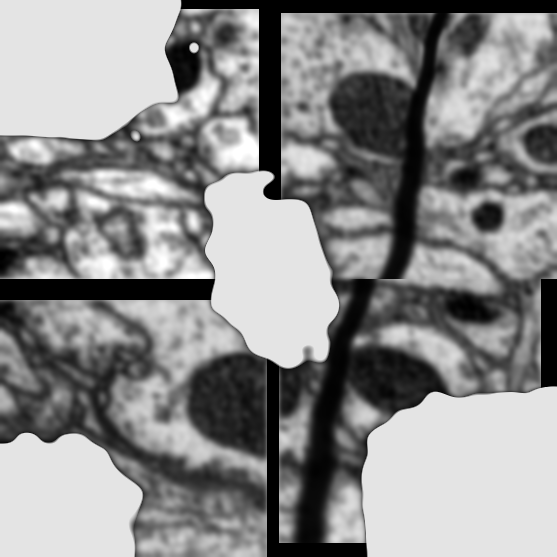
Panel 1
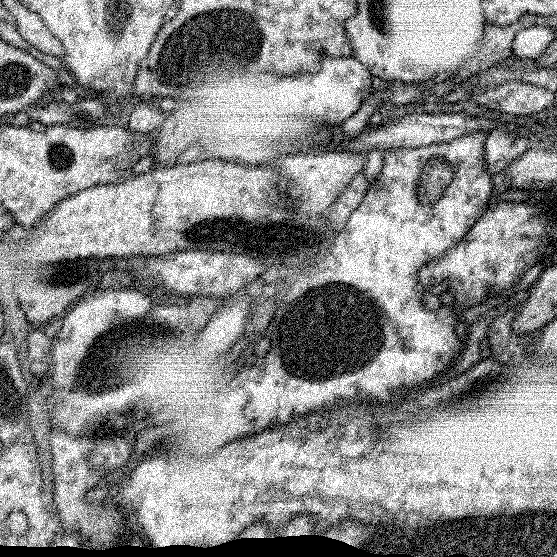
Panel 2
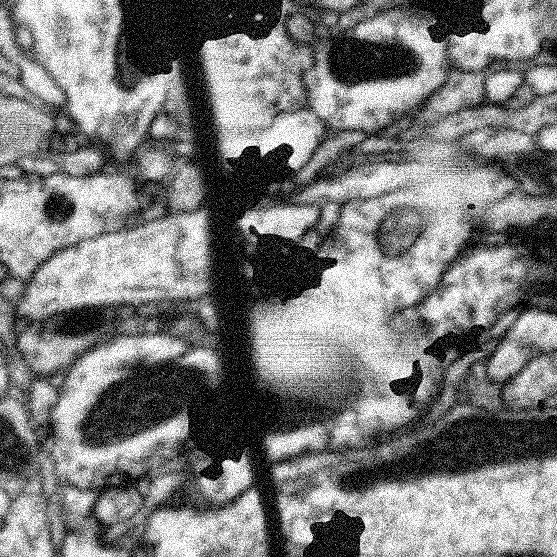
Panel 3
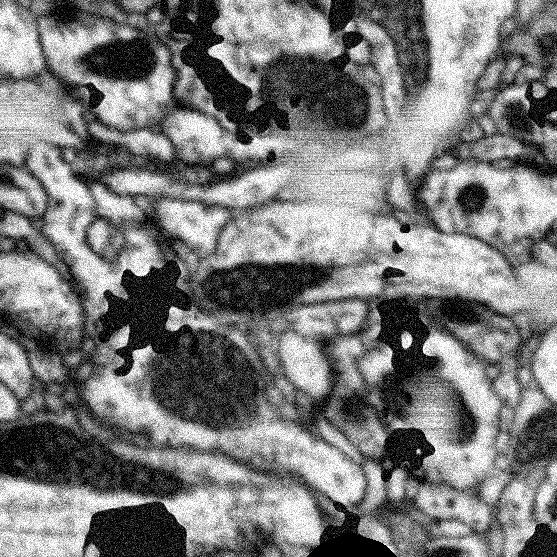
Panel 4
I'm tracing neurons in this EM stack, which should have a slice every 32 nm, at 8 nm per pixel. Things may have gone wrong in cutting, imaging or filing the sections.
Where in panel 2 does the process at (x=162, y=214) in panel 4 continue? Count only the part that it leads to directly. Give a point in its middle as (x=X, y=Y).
(x=317, y=180)

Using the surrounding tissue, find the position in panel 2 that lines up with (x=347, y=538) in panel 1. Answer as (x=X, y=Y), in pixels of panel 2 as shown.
(x=159, y=511)

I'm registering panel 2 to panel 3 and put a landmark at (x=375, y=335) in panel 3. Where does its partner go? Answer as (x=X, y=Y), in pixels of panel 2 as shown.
(x=402, y=287)

